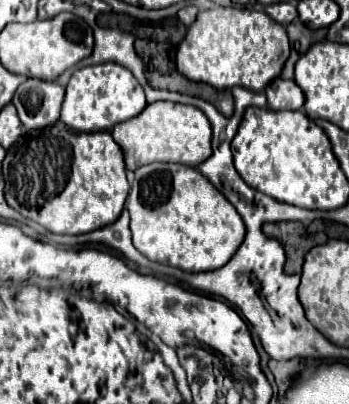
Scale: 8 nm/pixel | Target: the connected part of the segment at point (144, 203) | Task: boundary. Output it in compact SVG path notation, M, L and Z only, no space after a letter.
M150 163L134 173L126 201L134 247L150 261L188 273L224 267L244 241L246 227L234 205L198 169L176 163Z

